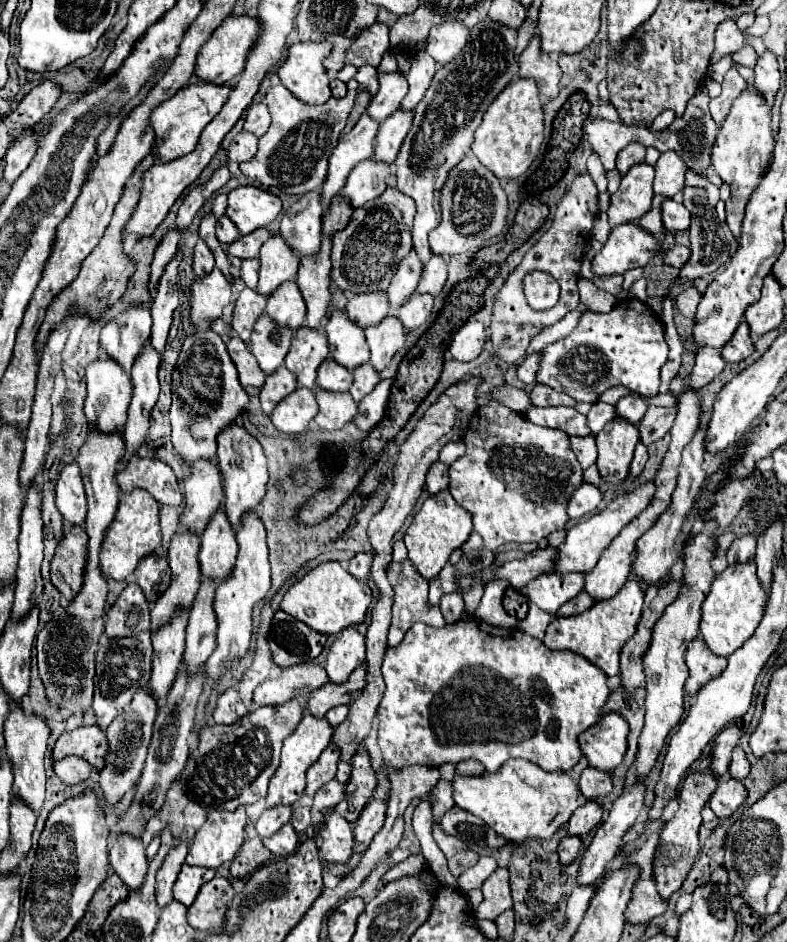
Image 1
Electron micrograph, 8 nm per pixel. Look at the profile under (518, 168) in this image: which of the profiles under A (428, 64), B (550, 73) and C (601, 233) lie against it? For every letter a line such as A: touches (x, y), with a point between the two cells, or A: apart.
A: apart
B: touches (537, 87)
C: apart

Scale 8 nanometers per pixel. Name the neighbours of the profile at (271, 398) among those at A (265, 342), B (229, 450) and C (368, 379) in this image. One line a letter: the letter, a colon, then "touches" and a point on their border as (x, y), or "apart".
A: touches (277, 370)
B: apart
C: apart

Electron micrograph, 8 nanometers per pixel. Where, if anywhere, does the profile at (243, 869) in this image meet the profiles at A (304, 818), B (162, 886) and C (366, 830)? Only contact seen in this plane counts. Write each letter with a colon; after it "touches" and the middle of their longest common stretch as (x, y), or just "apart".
A: apart
B: apart
C: apart

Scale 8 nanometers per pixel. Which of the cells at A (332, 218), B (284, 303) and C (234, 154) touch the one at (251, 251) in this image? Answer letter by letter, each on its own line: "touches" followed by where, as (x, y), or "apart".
A: apart
B: apart
C: apart

